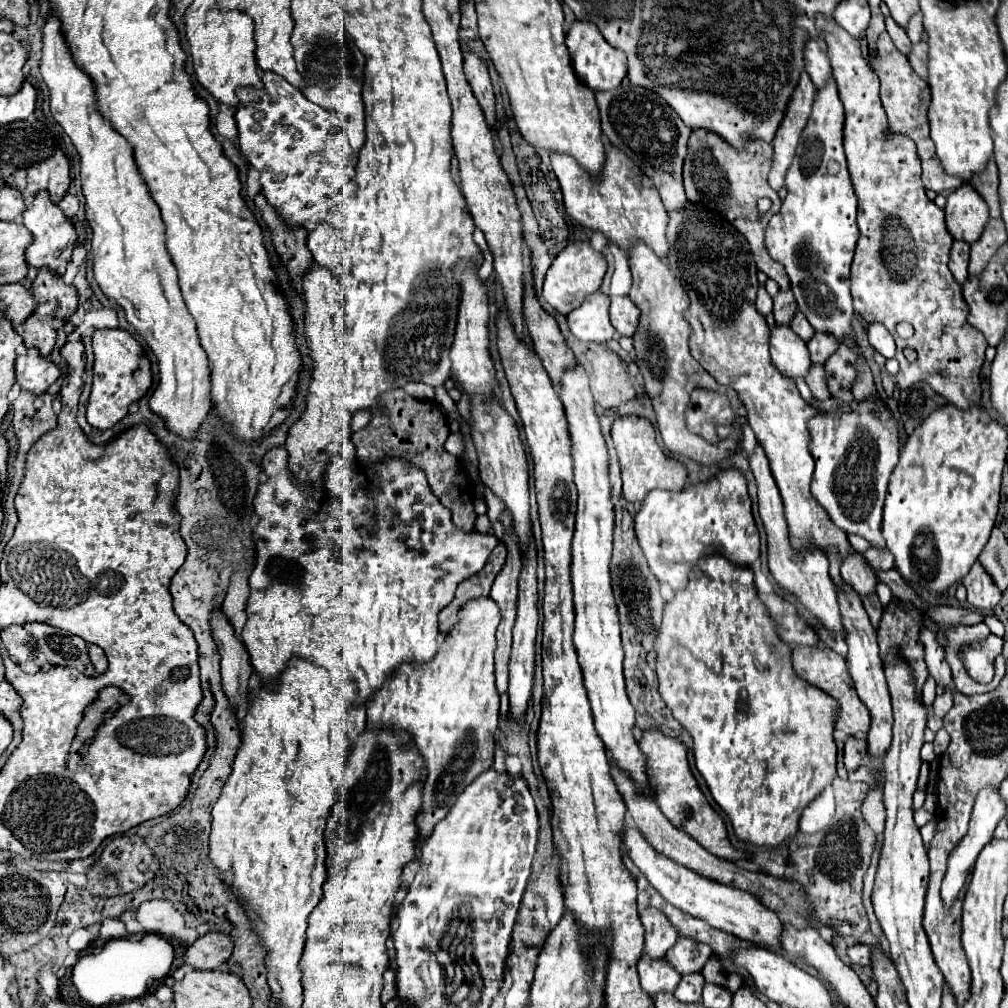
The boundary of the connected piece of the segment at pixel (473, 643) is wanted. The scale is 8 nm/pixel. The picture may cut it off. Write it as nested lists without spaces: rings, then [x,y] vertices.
[[[479,596],[479,598],[473,598],[469,600],[467,604],[463,604],[459,608],[459,620],[457,624],[449,630],[447,636],[443,636],[441,644],[439,644],[439,650],[437,650],[437,656],[425,664],[403,664],[401,668],[397,668],[397,672],[393,672],[393,676],[387,680],[387,684],[381,684],[381,688],[377,692],[373,692],[369,704],[367,704],[367,726],[369,728],[393,728],[393,730],[407,730],[409,734],[413,734],[415,738],[415,744],[429,768],[429,774],[427,774],[427,782],[425,782],[425,790],[423,790],[423,808],[419,810],[417,814],[417,826],[419,826],[419,834],[421,836],[429,836],[431,830],[435,828],[435,824],[439,820],[445,818],[445,814],[449,812],[449,808],[453,806],[453,802],[457,800],[459,792],[463,792],[463,788],[475,780],[481,772],[485,772],[491,764],[493,764],[493,748],[495,748],[495,732],[497,732],[497,718],[499,718],[499,692],[495,688],[495,672],[493,672],[493,654],[495,654],[495,632],[497,632],[497,626],[499,626],[499,606],[495,604],[493,598],[489,596]]]

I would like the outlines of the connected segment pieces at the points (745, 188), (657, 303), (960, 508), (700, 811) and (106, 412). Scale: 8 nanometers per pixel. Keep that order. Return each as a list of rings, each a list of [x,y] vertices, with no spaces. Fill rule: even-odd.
[[[693,130],[689,136],[689,152],[683,164],[683,186],[689,200],[693,202],[701,200],[713,206],[717,212],[721,212],[747,238],[751,252],[755,256],[757,268],[765,272],[769,278],[773,278],[781,290],[789,290],[789,278],[787,278],[785,268],[781,268],[781,264],[777,264],[769,256],[763,244],[765,224],[771,216],[779,212],[779,206],[782,204],[779,194],[767,182],[767,174],[771,170],[771,156],[773,156],[773,148],[765,140],[749,140],[745,142],[743,148],[735,148],[729,142],[721,140],[721,136],[717,136],[715,132]],[[763,196],[771,198],[772,206],[769,212],[759,220],[757,200]]]
[[[639,244],[637,248],[633,248],[633,252],[629,252],[629,266],[633,276],[629,298],[641,310],[639,326],[633,336],[635,354],[639,370],[643,374],[645,390],[653,400],[653,408],[657,414],[657,428],[661,432],[663,444],[665,448],[669,448],[673,456],[687,456],[703,464],[719,462],[735,450],[739,436],[729,434],[725,440],[711,444],[701,436],[689,432],[685,422],[689,396],[699,386],[699,374],[707,374],[707,370],[689,352],[691,328],[683,318],[683,310],[689,306],[689,296],[681,288],[681,284],[677,284],[669,266],[651,248],[645,248],[645,244]]]
[[[953,404],[935,408],[907,438],[899,462],[891,472],[885,508],[883,536],[895,556],[895,566],[905,580],[921,578],[921,586],[943,592],[969,572],[985,548],[995,526],[999,506],[999,486],[1007,456],[1007,432],[991,414],[973,404],[969,410],[957,410]]]
[[[647,730],[643,732],[643,738],[639,742],[639,748],[647,756],[647,770],[649,770],[649,780],[655,790],[655,802],[661,808],[661,812],[669,818],[673,826],[679,830],[685,830],[687,834],[693,836],[707,852],[715,854],[717,858],[737,862],[743,858],[743,854],[729,842],[727,838],[727,828],[723,818],[711,808],[707,798],[697,786],[697,780],[691,774],[689,762],[687,762],[687,748],[683,746],[681,740],[665,736],[661,732]]]
[[[95,330],[93,334],[93,388],[87,404],[87,422],[99,430],[113,428],[121,422],[127,412],[129,404],[137,402],[147,394],[153,384],[151,376],[151,362],[145,356],[139,342],[125,330]]]

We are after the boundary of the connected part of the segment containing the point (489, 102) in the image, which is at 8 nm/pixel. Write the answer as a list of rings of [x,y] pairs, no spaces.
[[[465,52],[465,76],[471,84],[471,90],[477,98],[483,114],[485,114],[485,120],[487,120],[489,128],[495,130],[495,94],[493,94],[493,86],[491,86],[491,80],[489,80],[487,66],[473,52]]]

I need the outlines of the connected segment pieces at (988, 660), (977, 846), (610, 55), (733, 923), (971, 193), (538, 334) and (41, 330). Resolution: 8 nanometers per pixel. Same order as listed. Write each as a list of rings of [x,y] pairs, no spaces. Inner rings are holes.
[[[989,634],[981,642],[973,642],[961,648],[961,660],[969,676],[981,684],[993,680],[993,662],[1003,650],[1003,638]]]
[[[985,788],[983,792],[977,792],[977,800],[975,800],[975,806],[973,806],[973,814],[971,814],[971,822],[969,822],[969,832],[965,834],[965,838],[959,842],[959,846],[951,852],[949,856],[949,868],[947,868],[947,874],[945,874],[945,880],[943,880],[943,886],[941,886],[941,898],[945,902],[945,906],[951,906],[959,894],[959,890],[963,888],[965,884],[965,876],[973,870],[973,864],[979,856],[979,852],[983,850],[983,846],[987,842],[991,842],[991,836],[993,836],[993,830],[997,828],[997,824],[1005,818],[1007,814],[1007,804],[1005,800],[1001,798],[999,790],[997,788]]]
[[[575,20],[567,32],[567,48],[573,58],[575,74],[583,84],[587,84],[591,90],[613,90],[621,84],[621,80],[627,74],[627,60],[625,52],[619,48],[613,48],[605,42],[601,32],[597,32],[595,24],[589,24],[587,20]]]
[[[627,828],[623,832],[623,844],[627,846],[629,856],[635,862],[635,866],[645,874],[649,884],[667,902],[671,902],[673,906],[677,906],[679,910],[683,910],[691,916],[697,916],[697,918],[709,922],[713,928],[719,928],[719,930],[725,930],[737,938],[759,942],[759,944],[765,944],[769,948],[779,950],[779,936],[781,936],[783,922],[779,920],[779,916],[775,912],[767,910],[753,894],[739,890],[739,888],[725,886],[715,880],[709,880],[709,878],[657,854],[637,828]]]
[[[971,184],[953,190],[945,206],[947,228],[955,240],[975,242],[989,222],[989,208]]]
[[[525,274],[525,294],[523,294],[523,316],[529,338],[533,342],[535,352],[539,354],[549,378],[553,384],[561,382],[561,374],[575,364],[575,356],[571,348],[565,344],[561,330],[555,318],[541,306],[535,288],[533,274]]]
[[[57,300],[39,304],[33,316],[29,316],[23,324],[15,326],[15,330],[23,338],[23,344],[27,348],[39,348],[43,356],[49,356],[55,346],[55,338],[57,338],[57,332],[53,330],[55,308],[57,308]]]

